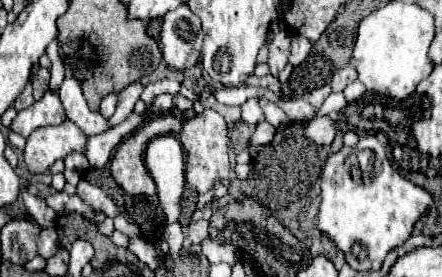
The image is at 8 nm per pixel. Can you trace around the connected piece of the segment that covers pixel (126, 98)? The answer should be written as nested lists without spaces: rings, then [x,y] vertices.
[[[134,81],[118,93],[118,107],[116,107],[116,113],[110,117],[112,125],[118,125],[126,119],[126,115],[134,109],[134,103],[140,99],[142,91],[144,91],[144,85],[140,81]]]

